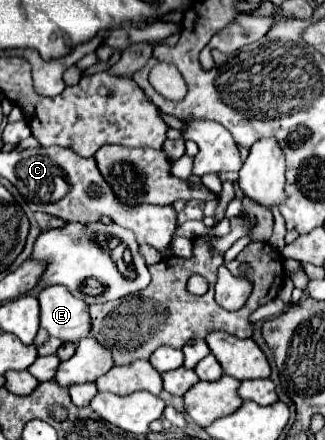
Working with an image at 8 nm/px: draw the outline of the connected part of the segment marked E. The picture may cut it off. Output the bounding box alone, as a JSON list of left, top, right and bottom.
[38,286,90,342]

